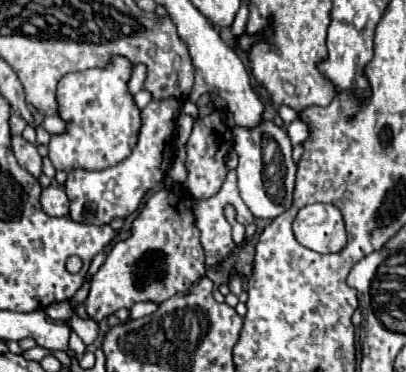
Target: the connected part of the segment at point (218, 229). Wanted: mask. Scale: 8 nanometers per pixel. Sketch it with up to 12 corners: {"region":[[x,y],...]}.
{"region":[[237,173],[209,199],[193,201],[193,223],[201,231],[207,267],[235,247],[223,215],[227,203],[237,221],[255,217],[239,197]]}

